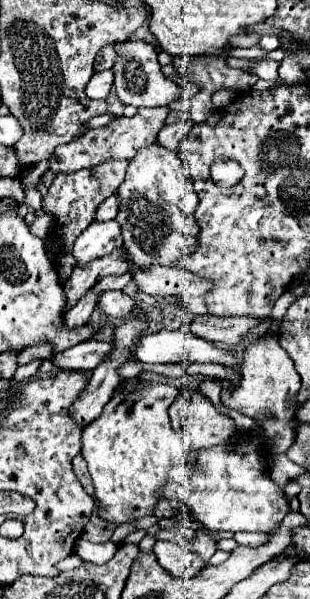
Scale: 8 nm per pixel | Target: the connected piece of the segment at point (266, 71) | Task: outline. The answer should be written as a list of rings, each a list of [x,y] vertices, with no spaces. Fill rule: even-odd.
[[[229,57],[227,65],[229,67],[253,69],[251,73],[261,79],[278,79],[279,61],[269,59],[269,57],[265,57],[265,59],[235,59],[235,57]]]

